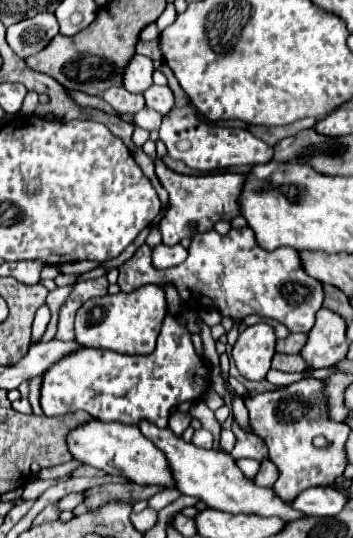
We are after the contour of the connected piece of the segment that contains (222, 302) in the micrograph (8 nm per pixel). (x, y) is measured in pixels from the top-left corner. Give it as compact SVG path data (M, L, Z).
M250 228L230 230L226 236L220 236L216 230L194 236L184 264L170 270L154 270L150 264L150 246L142 244L118 270L122 292L132 292L144 284L160 286L164 282L172 282L188 306L214 306L222 316L232 316L234 320L256 314L252 302L258 302L260 316L282 322L290 332L310 332L314 326L314 314L324 302L322 282L316 282L316 278L310 278L302 270L298 250L278 248L268 252L258 246Z

